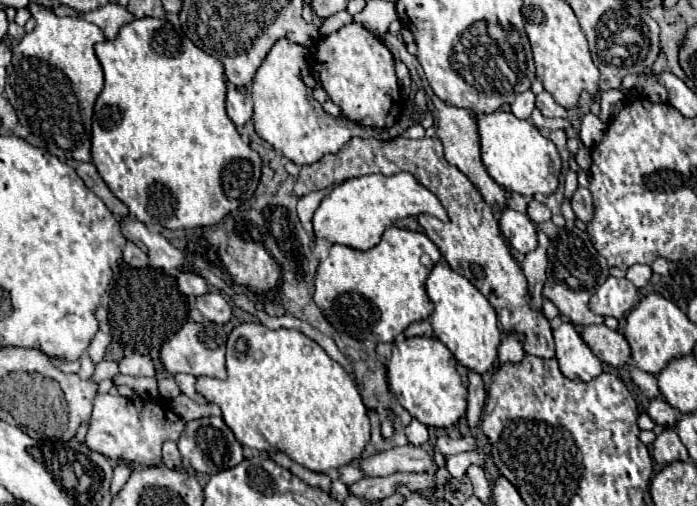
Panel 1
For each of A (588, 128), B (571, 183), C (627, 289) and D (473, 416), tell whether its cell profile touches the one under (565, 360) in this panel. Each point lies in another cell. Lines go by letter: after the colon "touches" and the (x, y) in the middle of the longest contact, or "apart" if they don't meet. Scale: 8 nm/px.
A: apart
B: apart
C: apart
D: apart

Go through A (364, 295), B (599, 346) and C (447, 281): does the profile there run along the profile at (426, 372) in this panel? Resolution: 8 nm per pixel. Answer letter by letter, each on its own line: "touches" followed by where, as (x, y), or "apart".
A: touches (396, 335)
B: apart
C: touches (451, 354)

